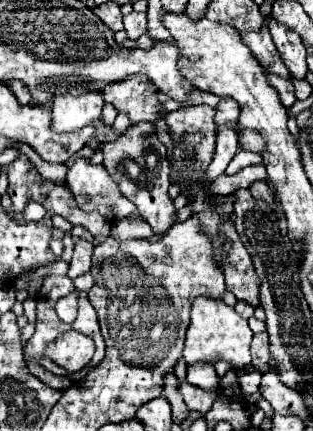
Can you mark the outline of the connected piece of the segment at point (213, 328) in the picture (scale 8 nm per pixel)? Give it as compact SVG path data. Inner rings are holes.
M199 296L191 306L191 324L187 328L183 358L187 360L187 364L219 362L219 378L223 378L227 370L245 368L251 364L251 354L249 354L251 338L253 338L253 332L247 320L243 320L235 312L235 308L227 306L223 300Z

